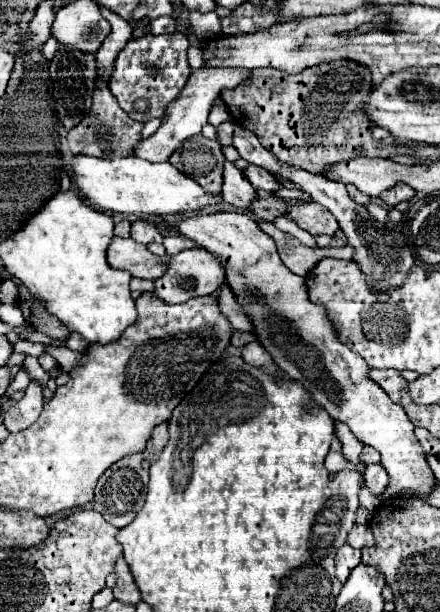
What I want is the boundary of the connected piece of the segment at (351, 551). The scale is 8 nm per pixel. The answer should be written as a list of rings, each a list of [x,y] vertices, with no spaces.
[[[340,546],[336,552],[336,578],[342,582],[348,580],[348,574],[360,564],[360,550],[346,546]]]

